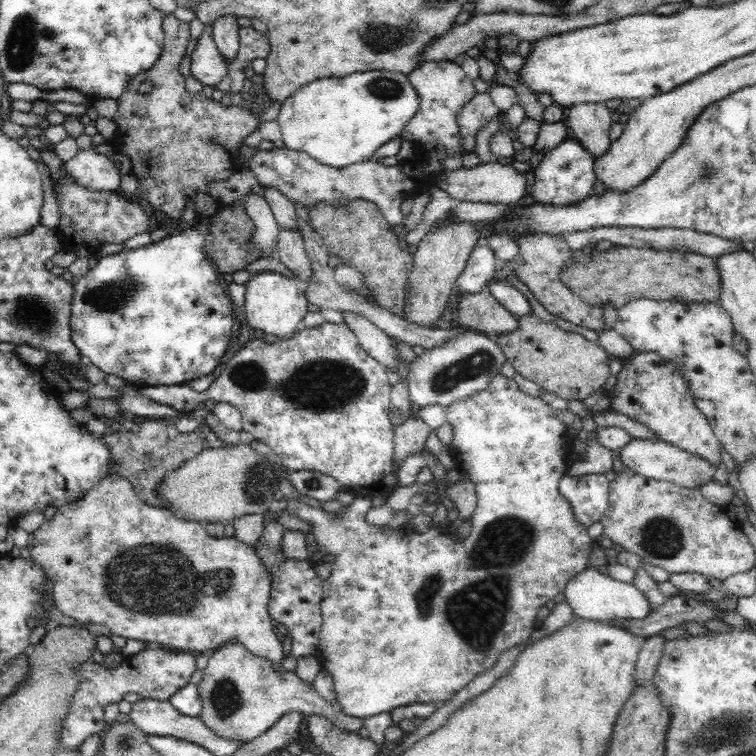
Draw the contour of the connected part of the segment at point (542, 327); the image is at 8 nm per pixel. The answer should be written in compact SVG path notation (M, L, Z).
M534 312L518 318L518 328L508 334L500 334L496 344L520 376L532 380L544 392L568 402L588 400L588 396L602 390L604 382L610 378L610 354L600 344L586 340L582 334L560 330L554 322L544 322Z

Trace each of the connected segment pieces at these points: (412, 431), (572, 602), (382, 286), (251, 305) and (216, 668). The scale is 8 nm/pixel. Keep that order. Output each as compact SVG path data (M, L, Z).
M420 418L408 420L400 428L396 428L396 432L394 432L396 454L392 456L392 470L394 470L394 474L398 474L398 470L402 468L402 464L410 456L422 454L422 450L426 448L426 442L428 442L430 434L432 434L430 428Z
M592 568L580 572L578 576L572 576L572 580L566 584L566 590L560 600L566 600L566 604L572 608L574 616L580 616L582 620L596 620L596 622L614 622L618 620L644 620L650 616L650 602L640 588L634 584L624 584L620 580L614 580L610 576L604 576L600 570Z
M352 200L340 208L328 206L324 202L312 206L308 220L316 232L320 232L330 254L342 258L342 262L364 276L366 288L376 296L378 306L392 314L402 316L406 306L406 286L412 278L412 254L400 250L396 236L390 232L386 218L378 204L370 200Z
M260 272L254 274L246 282L246 304L244 304L244 320L250 322L254 330L264 330L264 334L276 334L278 338L290 338L302 326L304 314L308 312L306 284L288 278L278 272Z
M230 642L214 652L208 660L208 668L204 670L204 678L198 684L198 692L202 700L202 712L198 718L204 726L220 738L238 740L242 744L262 736L288 712L324 716L336 728L346 732L358 732L362 728L360 718L346 716L322 700L320 692L314 688L314 682L302 682L296 672L286 672L280 664L254 656L240 642Z

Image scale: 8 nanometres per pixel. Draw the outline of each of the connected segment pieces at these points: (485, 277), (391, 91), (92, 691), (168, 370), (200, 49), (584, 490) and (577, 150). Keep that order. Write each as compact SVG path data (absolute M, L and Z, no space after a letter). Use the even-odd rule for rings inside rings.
M482 242L474 248L472 256L468 258L466 270L458 276L454 294L478 294L486 288L486 284L496 278L500 260L496 258L494 250L488 246L488 242Z
M354 72L346 78L324 78L310 82L296 90L284 104L278 116L284 148L294 152L308 152L314 160L330 168L348 168L358 162L372 160L382 144L402 136L406 124L416 116L420 96L408 76L400 72Z
M142 650L140 654L128 658L128 666L124 662L118 670L108 670L108 668L98 666L98 664L88 664L86 670L82 672L82 682L76 690L74 704L70 706L70 714L62 722L58 750L64 750L64 748L76 750L78 746L82 746L82 742L88 736L106 730L110 724L104 722L102 710L110 702L118 704L120 700L124 700L124 694L128 694L128 692L136 692L142 700L170 702L170 698L180 688L184 688L186 684L192 684L190 680L192 680L192 674L196 670L198 670L196 660L190 654L170 654L164 650Z
M200 226L198 230L186 230L182 234L168 234L162 242L158 244L146 244L138 250L122 250L118 254L112 256L104 256L98 260L98 264L80 280L76 280L74 286L74 298L72 298L72 318L70 318L70 328L72 328L72 342L76 344L76 348L80 350L80 354L84 358L88 358L92 362L92 366L96 366L98 370L102 370L104 374L114 374L124 378L126 382L130 382L136 388L148 388L148 386L186 386L188 382L202 378L204 374L210 374L218 364L220 358L228 352L228 342L232 338L232 324L234 324L234 304L230 300L230 296L224 294L222 290L222 282L218 282L218 276L214 274L214 264L210 264L210 260L206 260L206 252L204 242L206 242L208 230L206 226Z
M212 24L206 26L202 36L198 38L198 46L192 54L192 76L202 82L202 86L214 86L220 84L230 74L230 62L224 60L224 56L218 50L218 44L214 40Z
M604 474L564 476L560 494L572 504L576 520L588 528L602 520L610 504L610 484Z
M566 138L560 146L556 146L552 152L548 152L542 160L542 164L534 170L536 184L532 184L532 198L540 204L550 206L570 206L578 200L584 200L594 194L594 182L596 182L596 170L594 170L596 158L574 138Z

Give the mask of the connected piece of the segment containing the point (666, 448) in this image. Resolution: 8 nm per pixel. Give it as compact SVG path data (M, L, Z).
M632 438L618 452L614 452L614 456L620 458L624 468L634 470L638 476L644 476L648 480L664 480L664 482L676 484L680 488L702 488L704 484L712 482L712 474L716 472L702 458L690 456L688 452L678 450L676 446L666 444L666 442L658 442L654 438L650 438L650 440Z

